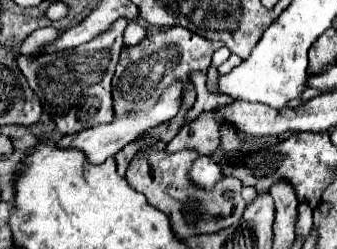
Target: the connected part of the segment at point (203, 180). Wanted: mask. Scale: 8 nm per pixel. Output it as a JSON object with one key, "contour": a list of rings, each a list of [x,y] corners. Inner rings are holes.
{"contour":[[[199,157],[191,167],[191,181],[203,189],[211,189],[221,177],[221,167],[213,157]]]}

